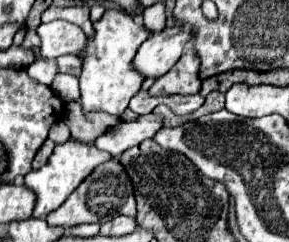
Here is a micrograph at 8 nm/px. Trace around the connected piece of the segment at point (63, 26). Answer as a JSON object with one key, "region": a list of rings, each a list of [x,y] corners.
{"region":[[[55,20],[49,24],[41,24],[37,28],[37,34],[41,38],[41,58],[45,60],[55,60],[61,54],[77,54],[81,48],[85,48],[87,36],[83,30],[75,24]]]}

